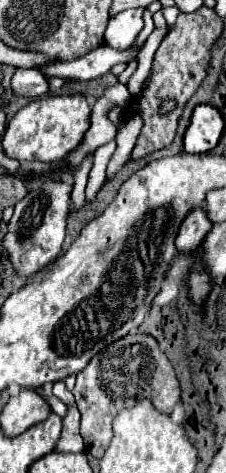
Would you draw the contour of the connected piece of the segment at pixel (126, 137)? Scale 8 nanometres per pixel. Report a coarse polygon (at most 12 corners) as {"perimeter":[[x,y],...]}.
{"perimeter":[[136,114],[116,134],[118,148],[108,164],[108,176],[136,146],[144,120]]}

